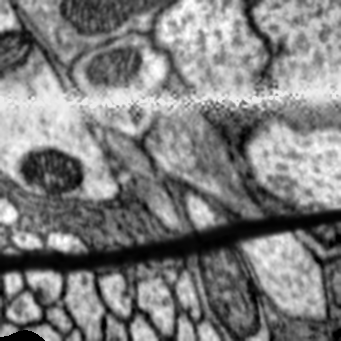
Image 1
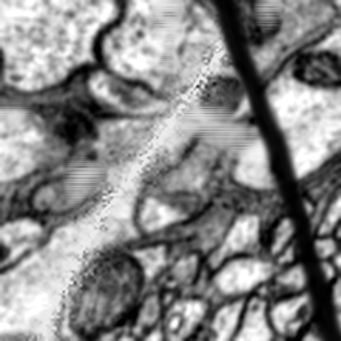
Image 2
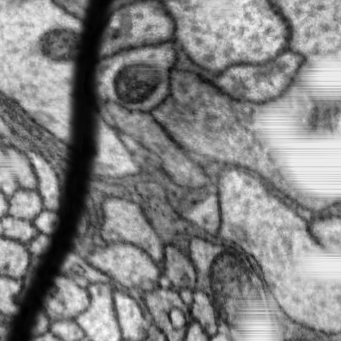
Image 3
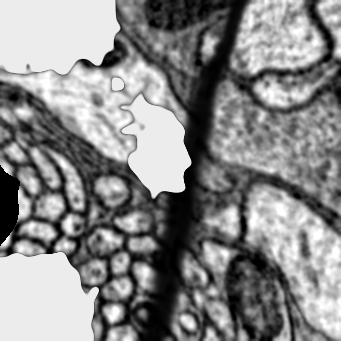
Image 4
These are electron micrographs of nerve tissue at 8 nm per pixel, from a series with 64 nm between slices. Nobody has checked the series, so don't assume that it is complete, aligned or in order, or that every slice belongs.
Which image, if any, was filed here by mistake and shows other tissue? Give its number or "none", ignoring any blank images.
none

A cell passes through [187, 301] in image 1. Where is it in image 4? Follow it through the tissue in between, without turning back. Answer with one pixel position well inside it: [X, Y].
[218, 315]

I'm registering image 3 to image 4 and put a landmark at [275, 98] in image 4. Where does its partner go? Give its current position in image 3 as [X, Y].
[254, 89]

